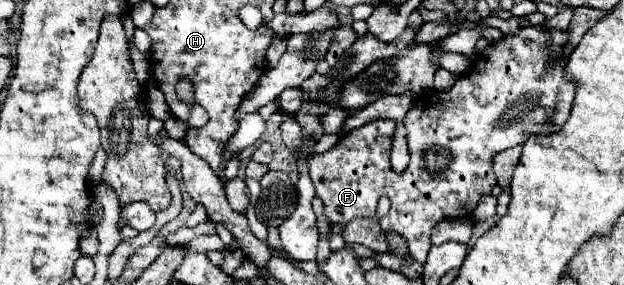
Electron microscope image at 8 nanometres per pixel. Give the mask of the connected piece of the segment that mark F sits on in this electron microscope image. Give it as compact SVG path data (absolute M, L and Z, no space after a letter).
M539 26L521 28L513 36L503 36L499 42L489 44L481 54L477 54L473 68L463 74L449 90L443 92L425 92L415 98L413 108L403 118L407 130L407 144L411 152L409 166L397 174L391 170L391 144L395 132L395 120L373 120L361 128L351 130L343 140L323 152L307 158L309 176L315 184L317 196L325 204L325 216L331 224L347 226L355 218L375 218L377 202L381 196L391 200L391 210L387 216L379 218L379 226L389 232L395 230L401 234L409 246L409 256L425 264L427 252L431 248L431 232L435 224L445 218L463 218L475 210L479 200L485 194L491 194L491 188L497 184L491 160L497 152L525 144L531 134L545 134L559 130L561 124L569 118L569 110L575 96L573 80L563 74L565 60L555 60L553 52L565 44L565 32L545 32Z

